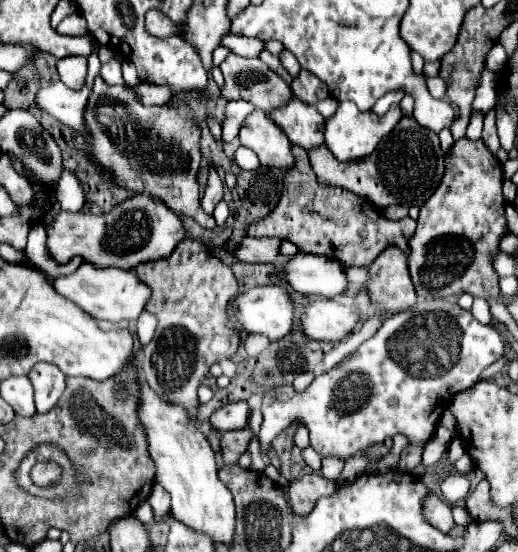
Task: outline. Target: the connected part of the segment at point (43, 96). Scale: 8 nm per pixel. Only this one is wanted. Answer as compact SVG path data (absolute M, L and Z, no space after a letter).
M94 46L92 54L88 56L88 76L86 76L86 84L80 90L70 90L56 76L49 84L42 82L41 88L34 98L34 104L40 110L48 112L52 118L60 120L62 124L74 128L82 136L88 136L88 130L84 124L84 110L86 110L86 104L90 98L94 78L100 74L100 68L102 68L98 50L100 50L100 46Z

